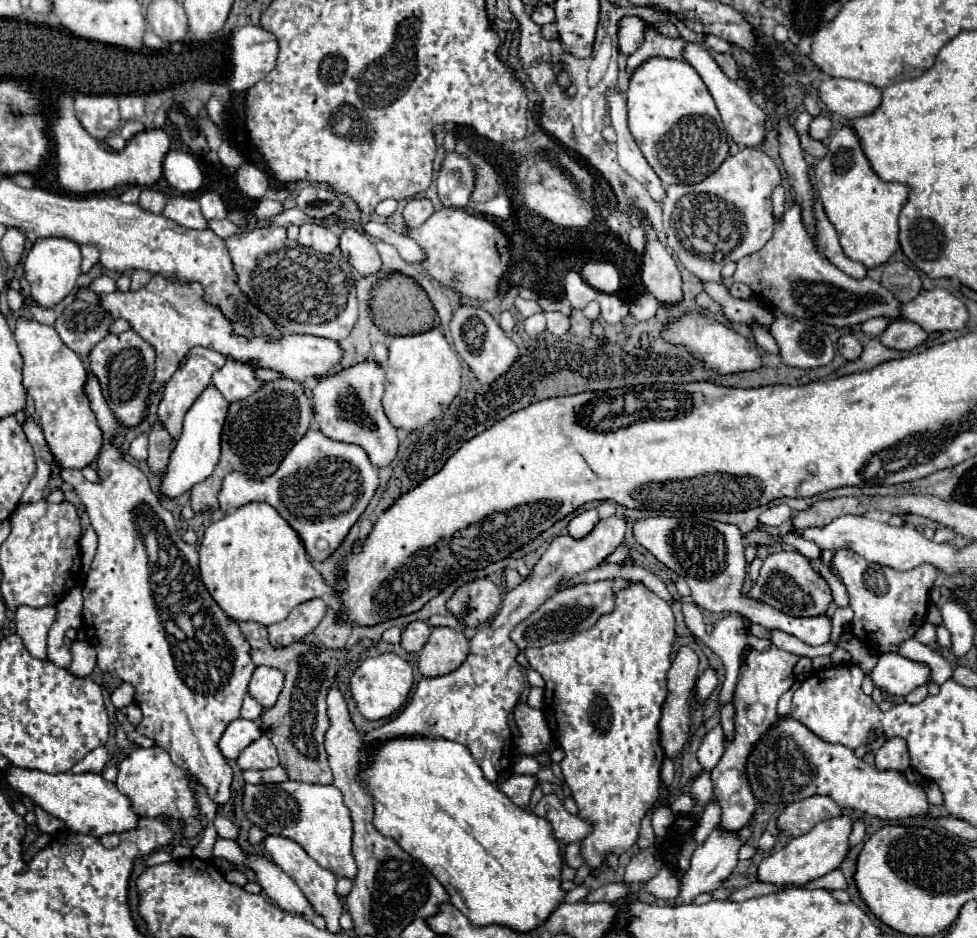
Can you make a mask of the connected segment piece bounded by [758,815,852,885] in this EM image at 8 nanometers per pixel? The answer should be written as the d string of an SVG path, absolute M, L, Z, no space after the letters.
M846 815L820 821L808 833L790 839L790 843L784 849L774 851L770 857L766 857L758 867L758 879L766 881L766 883L774 883L774 885L786 885L786 883L806 885L808 881L822 877L826 873L838 869L838 865L848 855L850 833L852 833L852 819Z

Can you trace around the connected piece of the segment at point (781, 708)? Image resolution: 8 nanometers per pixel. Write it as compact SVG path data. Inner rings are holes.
M798 681L794 683L794 687L792 689L788 689L782 697L780 697L780 701L778 701L778 713L784 717L784 715L790 715L790 703L792 703L792 693L798 689Z

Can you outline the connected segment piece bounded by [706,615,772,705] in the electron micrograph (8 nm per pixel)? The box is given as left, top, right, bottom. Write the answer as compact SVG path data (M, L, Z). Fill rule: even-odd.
M740 615L724 617L716 623L714 631L706 637L706 645L724 661L726 679L720 689L720 705L726 705L734 697L738 671L740 671L740 653L744 645L752 645L754 649L766 651L772 647L769 639L758 639L746 631L746 623L740 621Z

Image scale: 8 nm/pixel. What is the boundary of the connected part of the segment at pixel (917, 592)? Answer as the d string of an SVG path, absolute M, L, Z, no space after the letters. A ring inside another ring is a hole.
M850 549L836 551L832 565L842 575L842 581L850 595L850 607L854 609L854 621L850 625L852 633L866 645L876 645L878 653L896 651L898 645L910 637L916 635L918 625L926 621L926 609L928 609L928 593L936 579L936 567L934 565L918 565L910 571L896 571L890 567L882 567L876 563L870 563L856 555Z

